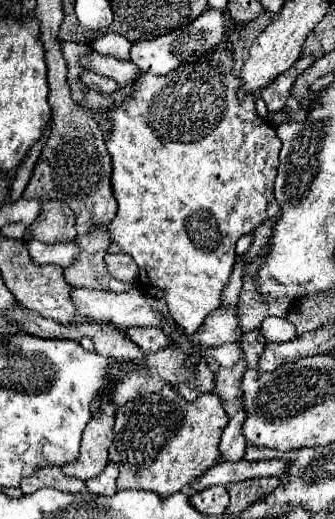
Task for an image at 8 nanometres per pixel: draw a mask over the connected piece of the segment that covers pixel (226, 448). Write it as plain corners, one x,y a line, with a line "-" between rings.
244,402
240,404
236,416
230,420
230,424
226,426
224,434
222,434
222,442
220,442
220,460
228,460
228,462
238,462
244,456
246,450
246,440
242,436
242,424
244,424

